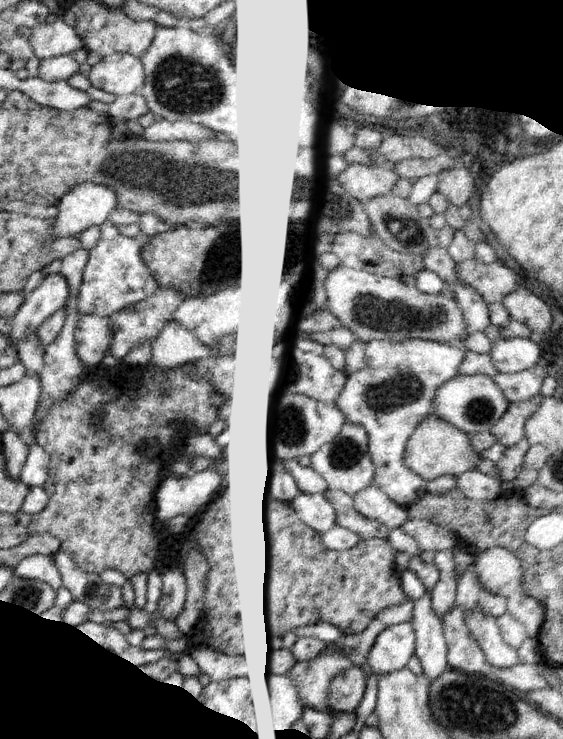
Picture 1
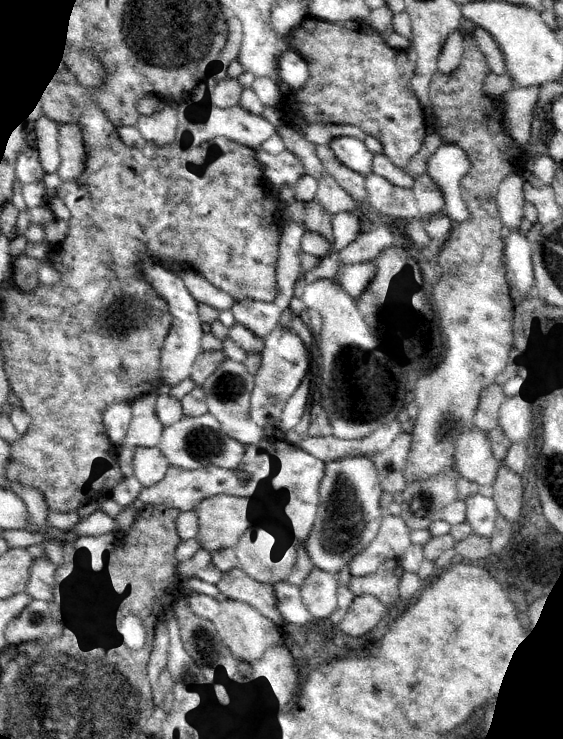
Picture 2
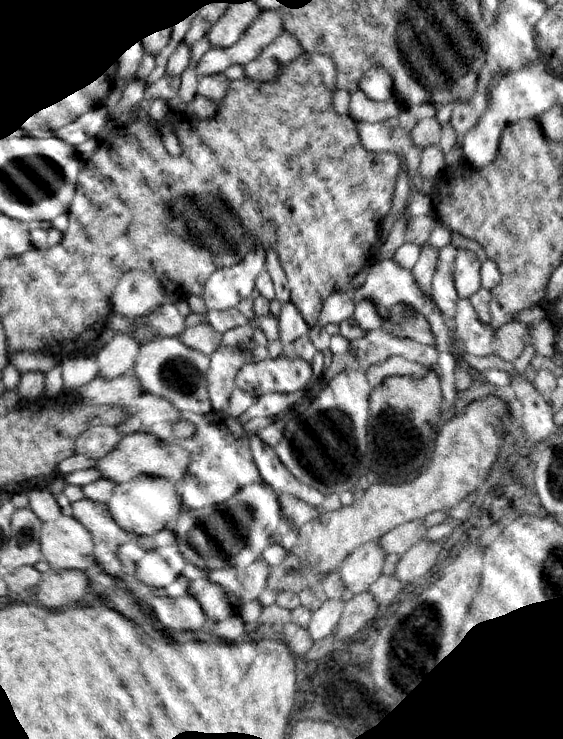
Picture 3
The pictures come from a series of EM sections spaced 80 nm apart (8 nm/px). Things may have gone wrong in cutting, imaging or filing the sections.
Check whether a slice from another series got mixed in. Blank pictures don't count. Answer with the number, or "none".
none

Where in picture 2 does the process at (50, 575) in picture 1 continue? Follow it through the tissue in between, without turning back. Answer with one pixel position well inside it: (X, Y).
(46, 129)

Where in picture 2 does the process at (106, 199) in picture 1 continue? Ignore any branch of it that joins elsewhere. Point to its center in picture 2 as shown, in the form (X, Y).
(447, 167)

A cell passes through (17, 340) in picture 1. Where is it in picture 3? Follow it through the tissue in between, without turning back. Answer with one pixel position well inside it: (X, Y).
(466, 267)

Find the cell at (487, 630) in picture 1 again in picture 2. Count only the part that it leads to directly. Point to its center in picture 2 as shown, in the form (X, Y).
(0, 613)

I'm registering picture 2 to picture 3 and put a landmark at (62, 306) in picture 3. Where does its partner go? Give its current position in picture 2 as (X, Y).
(73, 466)

